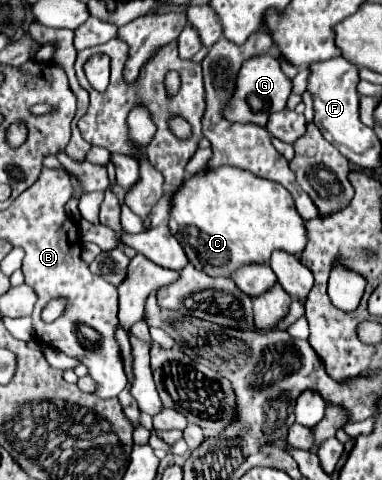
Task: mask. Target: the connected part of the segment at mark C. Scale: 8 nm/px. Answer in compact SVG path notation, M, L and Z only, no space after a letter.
M228 165L218 167L214 171L198 173L188 181L184 181L184 185L180 185L180 189L172 197L172 211L168 225L172 235L182 245L188 261L210 277L230 277L242 265L268 263L270 255L278 249L300 257L308 243L304 219L298 215L294 199L288 189Z

